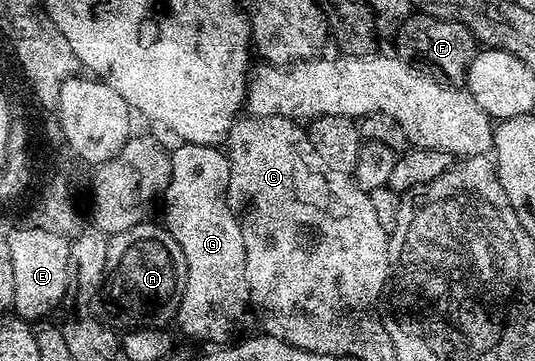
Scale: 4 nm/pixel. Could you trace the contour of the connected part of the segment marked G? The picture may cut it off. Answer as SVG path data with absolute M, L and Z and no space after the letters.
M184 142L172 149L171 178L169 189L165 191L163 204L165 208L164 227L179 242L189 267L189 281L185 287L185 297L181 311L175 320L193 340L221 340L229 336L241 324L241 319L251 312L249 279L247 278L247 250L243 246L243 230L238 213L233 213L229 205L229 158L220 147L211 144L186 144Z

